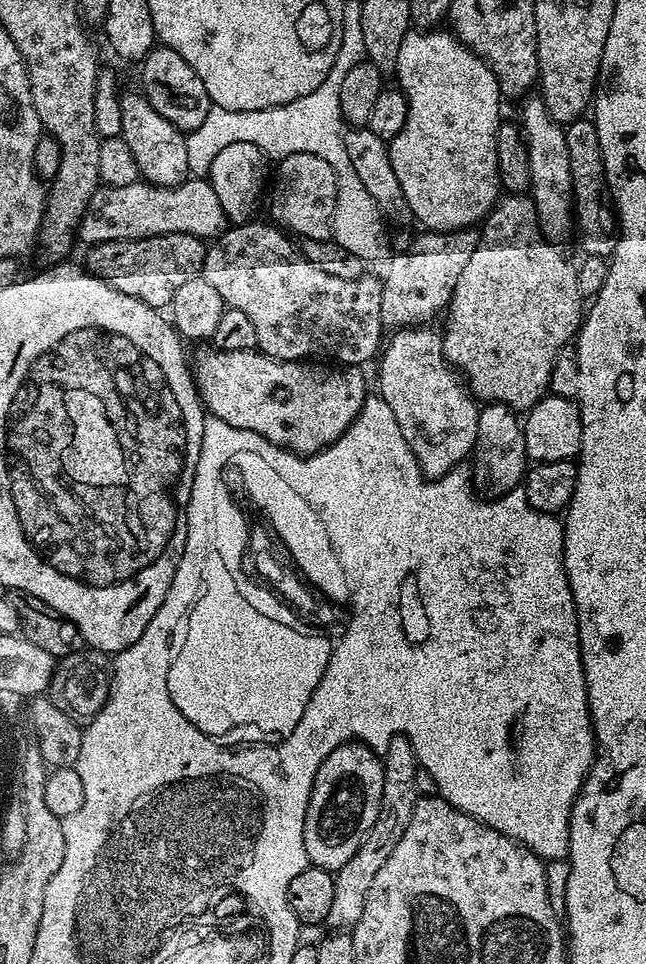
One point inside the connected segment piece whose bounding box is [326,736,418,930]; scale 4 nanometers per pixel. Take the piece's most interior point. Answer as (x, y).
(399, 793)

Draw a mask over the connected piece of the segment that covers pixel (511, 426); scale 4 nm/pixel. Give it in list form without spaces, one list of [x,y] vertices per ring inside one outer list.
[[[488,402],[478,414],[478,438],[470,457],[472,483],[485,497],[495,498],[511,488],[521,487],[530,467],[521,417],[505,404]]]

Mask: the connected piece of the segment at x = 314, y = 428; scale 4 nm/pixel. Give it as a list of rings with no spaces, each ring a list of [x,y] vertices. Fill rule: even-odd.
[[[259,350],[211,351],[194,360],[194,379],[205,409],[230,426],[262,434],[280,448],[297,454],[311,454],[330,447],[356,421],[370,395],[365,369],[354,364],[333,366],[328,362],[276,360]]]

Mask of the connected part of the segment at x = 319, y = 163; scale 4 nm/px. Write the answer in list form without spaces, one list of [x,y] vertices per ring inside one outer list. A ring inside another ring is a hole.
[[[290,154],[283,157],[279,164],[276,185],[272,188],[271,219],[281,229],[289,233],[297,232],[308,240],[327,237],[332,231],[332,219],[336,209],[336,175],[334,170],[330,170],[330,162],[314,154]]]

